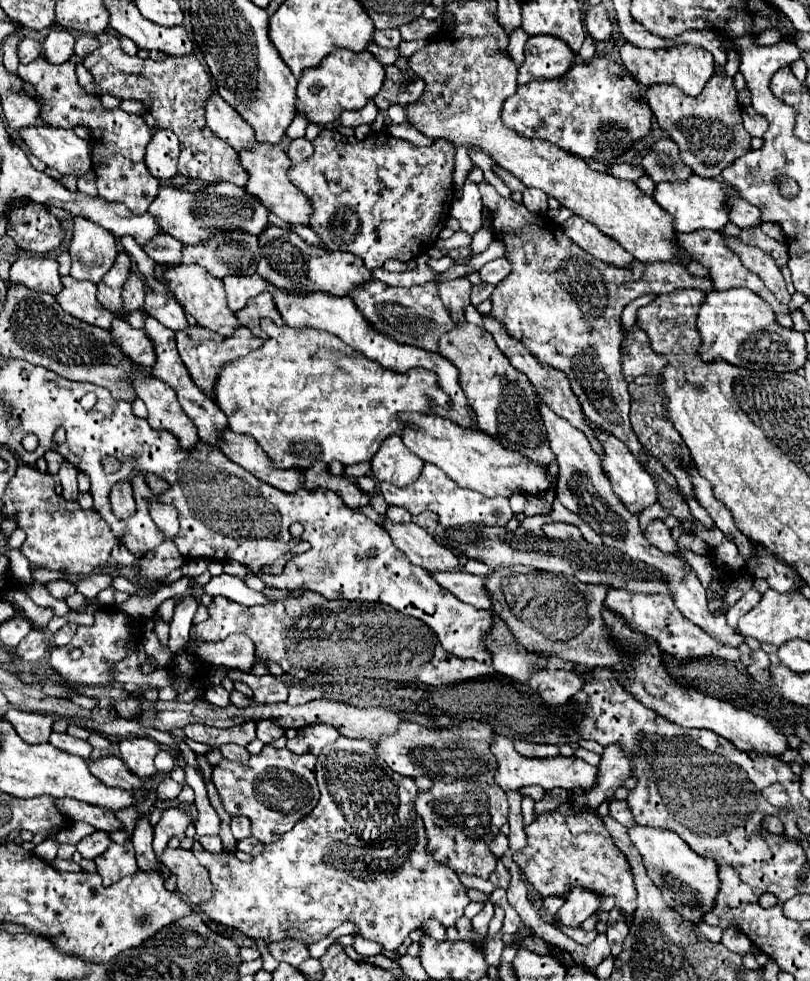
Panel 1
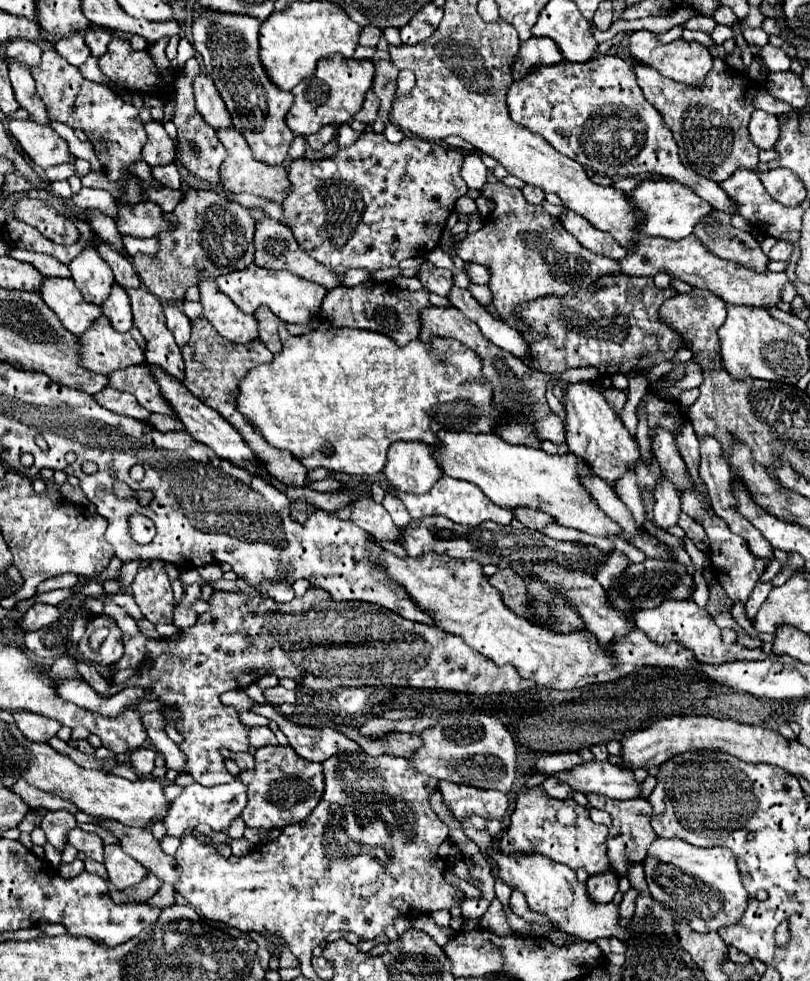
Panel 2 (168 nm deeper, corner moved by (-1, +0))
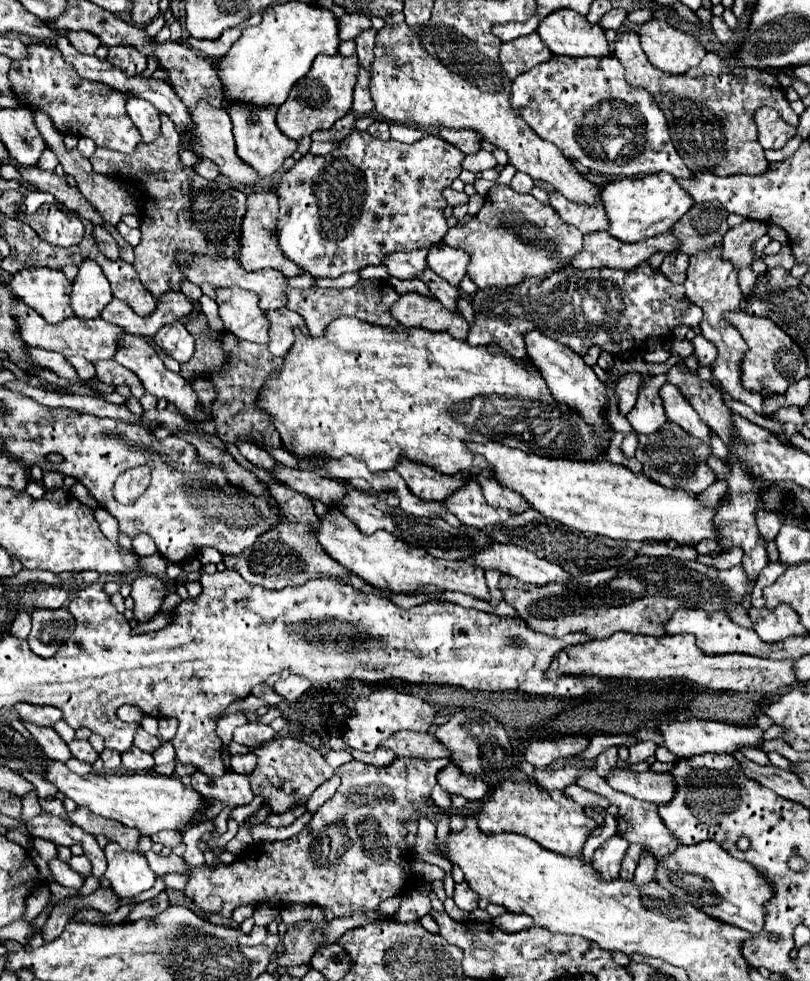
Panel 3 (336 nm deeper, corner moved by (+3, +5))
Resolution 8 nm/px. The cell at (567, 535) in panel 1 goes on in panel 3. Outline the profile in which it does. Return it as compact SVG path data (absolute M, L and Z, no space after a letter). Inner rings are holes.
M477 474L475 478L477 478L479 486L483 488L485 500L487 500L491 506L509 508L513 514L521 514L521 512L527 508L523 496L519 496L519 494L513 492L513 490L507 490L507 488L503 488L503 486L499 486L497 480L491 480L491 478L483 476L483 474Z

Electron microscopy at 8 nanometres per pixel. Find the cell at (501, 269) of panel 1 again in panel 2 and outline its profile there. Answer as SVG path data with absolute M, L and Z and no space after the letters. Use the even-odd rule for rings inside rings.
M467 263L467 265L465 265L465 271L467 271L467 275L471 277L473 283L479 283L479 285L487 285L487 283L489 283L491 273L489 273L487 267L477 265L477 263Z

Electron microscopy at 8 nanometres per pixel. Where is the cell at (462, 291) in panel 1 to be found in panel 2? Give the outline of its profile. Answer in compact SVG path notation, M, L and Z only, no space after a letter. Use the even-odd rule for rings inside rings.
M439 267L431 269L429 273L427 273L427 271L419 273L419 281L421 281L421 285L423 285L427 291L437 293L437 295L441 295L441 297L447 297L449 291L451 291L451 287L455 285L453 273L451 273L449 269L439 269Z

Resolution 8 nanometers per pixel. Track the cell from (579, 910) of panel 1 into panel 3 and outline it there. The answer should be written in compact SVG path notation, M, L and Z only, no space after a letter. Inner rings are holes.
M615 834L613 838L603 842L603 846L599 846L595 850L593 866L603 876L603 880L611 880L611 876L619 876L621 860L623 860L623 854L627 852L627 848L629 848L629 842L623 840L619 834Z

